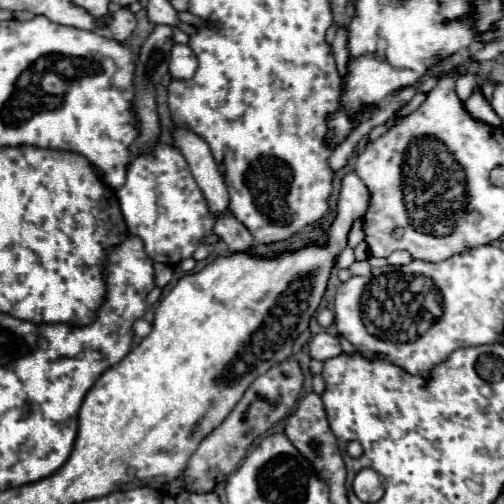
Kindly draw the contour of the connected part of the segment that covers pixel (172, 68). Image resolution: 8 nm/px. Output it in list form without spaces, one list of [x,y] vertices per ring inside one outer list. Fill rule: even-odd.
[[[175,43],[171,49],[171,61],[169,61],[169,73],[173,79],[191,79],[195,73],[197,59],[193,51],[187,45]]]

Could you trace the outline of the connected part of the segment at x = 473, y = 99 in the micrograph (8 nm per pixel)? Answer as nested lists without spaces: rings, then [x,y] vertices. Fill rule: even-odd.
[[[477,87],[473,91],[473,95],[463,105],[465,105],[465,109],[469,111],[469,115],[473,119],[479,119],[479,121],[483,121],[487,125],[493,125],[493,127],[501,127],[501,117],[493,111],[493,107],[489,105],[489,101],[485,99],[481,87]]]

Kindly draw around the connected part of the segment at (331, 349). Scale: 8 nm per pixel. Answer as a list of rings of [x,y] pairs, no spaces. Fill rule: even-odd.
[[[317,333],[309,341],[309,355],[313,359],[317,359],[317,361],[325,361],[325,359],[337,357],[341,351],[343,349],[339,345],[339,339],[335,335],[329,335],[329,333]]]

